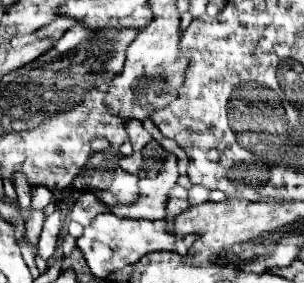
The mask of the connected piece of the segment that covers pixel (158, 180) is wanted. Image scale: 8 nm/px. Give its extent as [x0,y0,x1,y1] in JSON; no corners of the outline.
[110,154,180,220]

